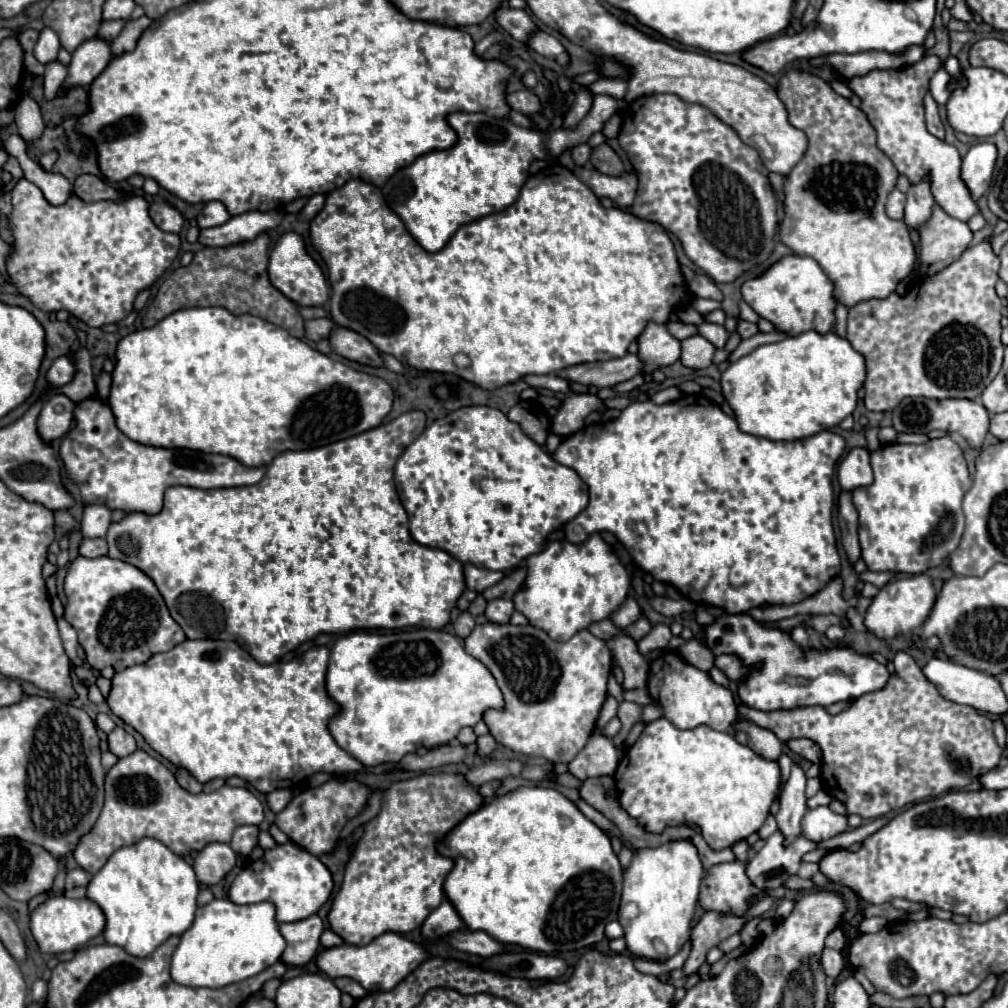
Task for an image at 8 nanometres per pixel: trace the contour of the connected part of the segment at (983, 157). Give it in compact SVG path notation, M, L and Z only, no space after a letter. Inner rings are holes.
M980 142L980 144L974 144L968 150L968 154L962 158L962 178L976 200L990 186L992 172L996 166L996 156L998 156L998 150L992 142Z

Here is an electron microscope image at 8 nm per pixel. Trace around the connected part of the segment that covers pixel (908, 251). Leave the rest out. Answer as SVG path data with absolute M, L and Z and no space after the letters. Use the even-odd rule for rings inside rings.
M788 70L780 78L778 96L788 108L790 122L796 128L804 130L808 136L806 156L792 170L784 184L786 208L778 238L794 254L810 256L822 266L824 274L834 284L836 302L844 304L846 308L852 308L864 300L888 298L896 290L898 282L904 280L916 264L916 254L912 256L916 250L912 248L906 224L902 220L888 218L884 210L886 196L890 190L894 190L898 180L896 166L882 150L878 150L876 132L866 114L860 108L852 106L848 98L836 94L832 86L822 78L798 70Z

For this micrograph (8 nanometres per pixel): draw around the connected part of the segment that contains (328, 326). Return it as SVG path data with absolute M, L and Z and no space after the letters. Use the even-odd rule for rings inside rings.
M312 318L304 322L304 330L306 330L306 338L312 342L318 342L320 338L328 338L330 330L334 328L334 322L328 318Z

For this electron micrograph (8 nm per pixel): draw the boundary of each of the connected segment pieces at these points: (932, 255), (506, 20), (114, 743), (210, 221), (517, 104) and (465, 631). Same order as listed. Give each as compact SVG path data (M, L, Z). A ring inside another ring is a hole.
M938 204L930 220L920 228L920 274L930 278L962 256L972 242L966 222L948 216Z
M500 8L496 12L498 16L498 24L512 34L512 38L520 40L520 42L528 42L530 36L538 30L538 26L532 22L530 14L526 10L514 10L514 8Z
M116 728L114 732L108 734L108 746L110 746L110 752L114 752L118 758L124 758L128 754L132 754L136 750L136 740L134 736L130 736L126 730L122 732L124 728Z
M208 202L202 212L198 214L198 226L204 230L204 228L214 228L214 226L220 226L224 222L228 222L232 216L228 214L226 206L222 202Z
M527 89L509 93L506 102L511 109L525 115L538 113L541 109L539 99Z
M462 612L462 614L458 616L458 620L454 622L454 632L456 632L456 636L466 638L466 636L472 632L474 626L476 626L476 624L474 624L474 618L472 618L468 612Z

